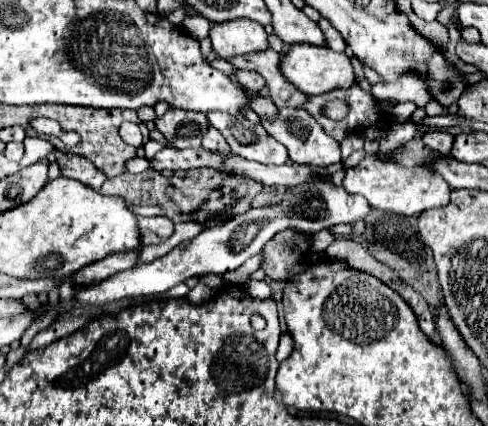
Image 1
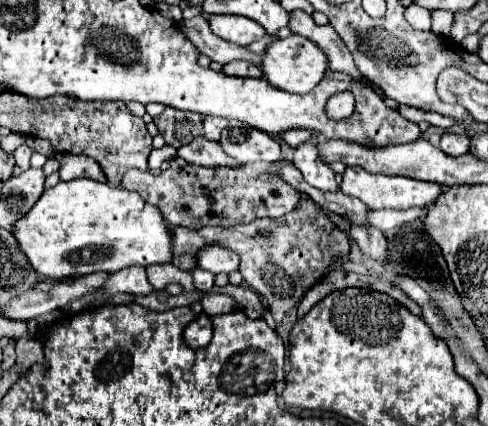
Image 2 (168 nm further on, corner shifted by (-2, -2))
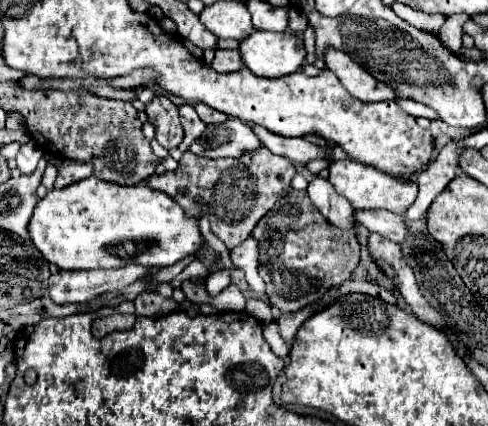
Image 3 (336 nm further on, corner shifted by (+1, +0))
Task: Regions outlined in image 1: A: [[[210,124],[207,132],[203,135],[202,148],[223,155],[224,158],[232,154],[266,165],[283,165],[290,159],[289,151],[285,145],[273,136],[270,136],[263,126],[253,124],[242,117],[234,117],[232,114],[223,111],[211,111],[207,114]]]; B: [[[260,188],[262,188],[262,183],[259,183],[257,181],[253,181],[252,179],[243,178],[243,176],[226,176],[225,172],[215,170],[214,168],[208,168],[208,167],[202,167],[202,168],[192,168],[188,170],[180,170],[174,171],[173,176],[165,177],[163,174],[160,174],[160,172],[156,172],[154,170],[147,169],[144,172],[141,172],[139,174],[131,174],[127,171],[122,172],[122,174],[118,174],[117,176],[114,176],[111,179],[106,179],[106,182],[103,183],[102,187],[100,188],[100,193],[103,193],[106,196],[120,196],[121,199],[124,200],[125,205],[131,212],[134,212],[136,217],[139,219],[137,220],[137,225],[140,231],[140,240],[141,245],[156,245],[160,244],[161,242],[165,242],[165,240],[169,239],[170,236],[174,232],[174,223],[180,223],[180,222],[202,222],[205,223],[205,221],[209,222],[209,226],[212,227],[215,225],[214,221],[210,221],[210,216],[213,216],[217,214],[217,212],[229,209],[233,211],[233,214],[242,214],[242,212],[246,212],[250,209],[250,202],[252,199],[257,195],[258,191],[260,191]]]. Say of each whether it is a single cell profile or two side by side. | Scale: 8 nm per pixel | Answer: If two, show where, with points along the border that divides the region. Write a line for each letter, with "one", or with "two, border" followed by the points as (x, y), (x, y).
A: two, border (210, 125), (224, 137), (233, 153)
B: two, border (139, 218), (141, 216), (163, 216), (174, 222)

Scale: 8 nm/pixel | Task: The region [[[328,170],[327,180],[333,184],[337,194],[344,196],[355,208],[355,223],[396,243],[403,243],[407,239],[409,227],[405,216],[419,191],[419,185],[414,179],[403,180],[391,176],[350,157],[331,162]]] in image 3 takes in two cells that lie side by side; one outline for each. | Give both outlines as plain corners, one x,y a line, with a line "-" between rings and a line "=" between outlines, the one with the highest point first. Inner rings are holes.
349,158
331,162
329,180
337,194
344,196
355,209
385,209
396,215
406,216
407,209
415,202
419,185
414,179
403,180
382,172
368,164
=
355,209
355,223
388,240
403,243
409,234
408,222
403,215
385,209

